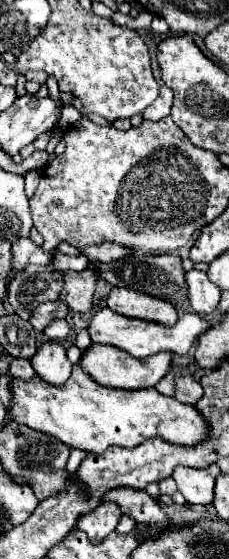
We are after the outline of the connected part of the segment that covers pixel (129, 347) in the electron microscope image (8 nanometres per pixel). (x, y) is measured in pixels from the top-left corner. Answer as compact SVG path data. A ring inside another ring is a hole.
M108 308L98 310L90 322L88 322L88 332L90 332L90 340L94 344L108 344L108 346L116 346L128 354L132 354L134 358L148 358L156 352L168 350L174 354L186 354L190 350L190 346L194 344L194 340L204 334L208 330L208 322L204 318L200 318L198 314L182 314L178 318L178 322L172 328L154 324L154 322L140 322L140 320L130 320L124 318L122 314L116 314Z

